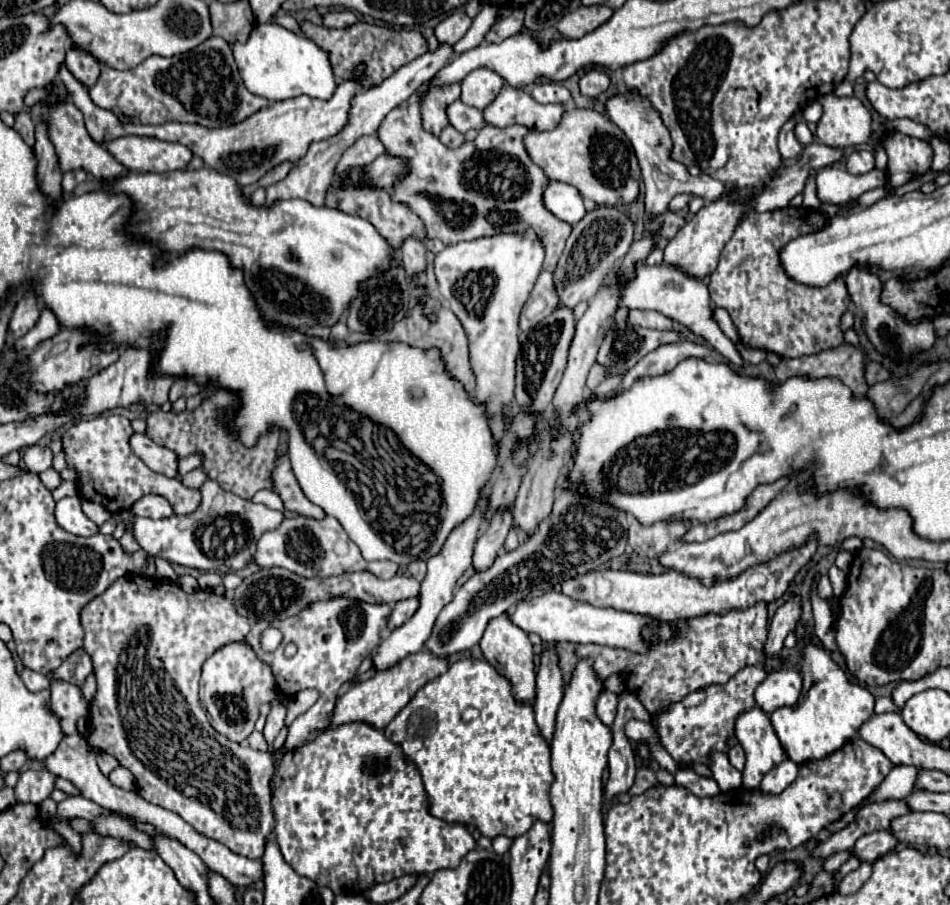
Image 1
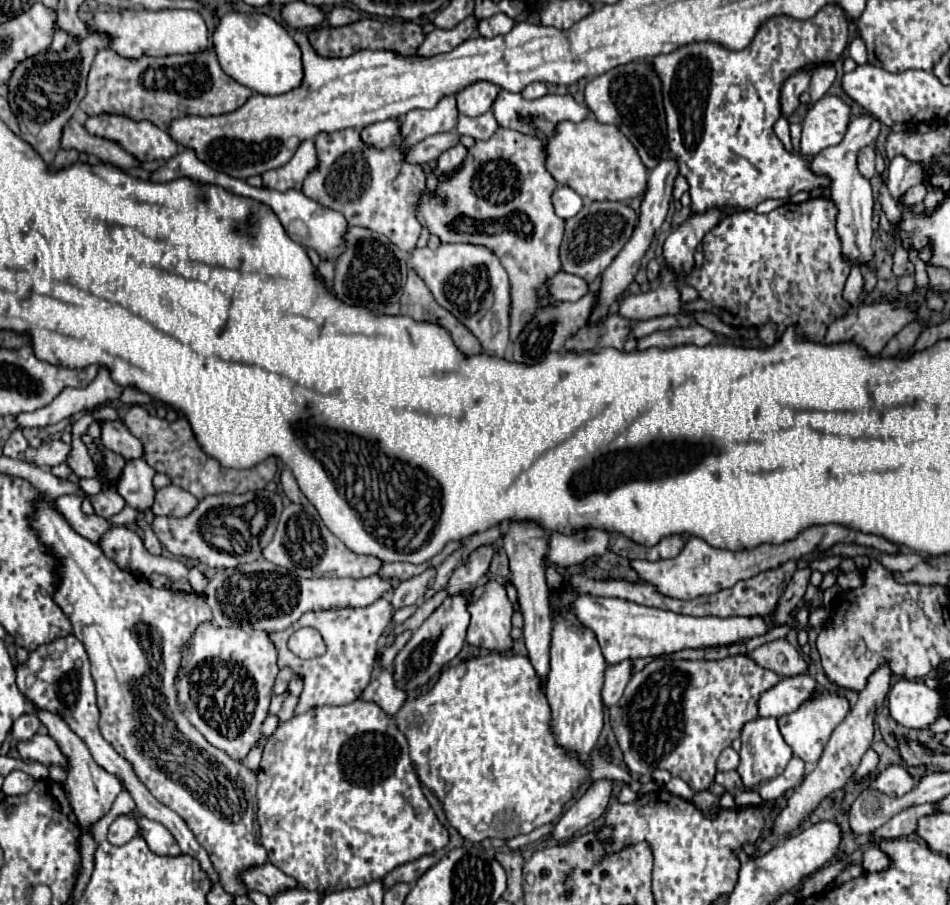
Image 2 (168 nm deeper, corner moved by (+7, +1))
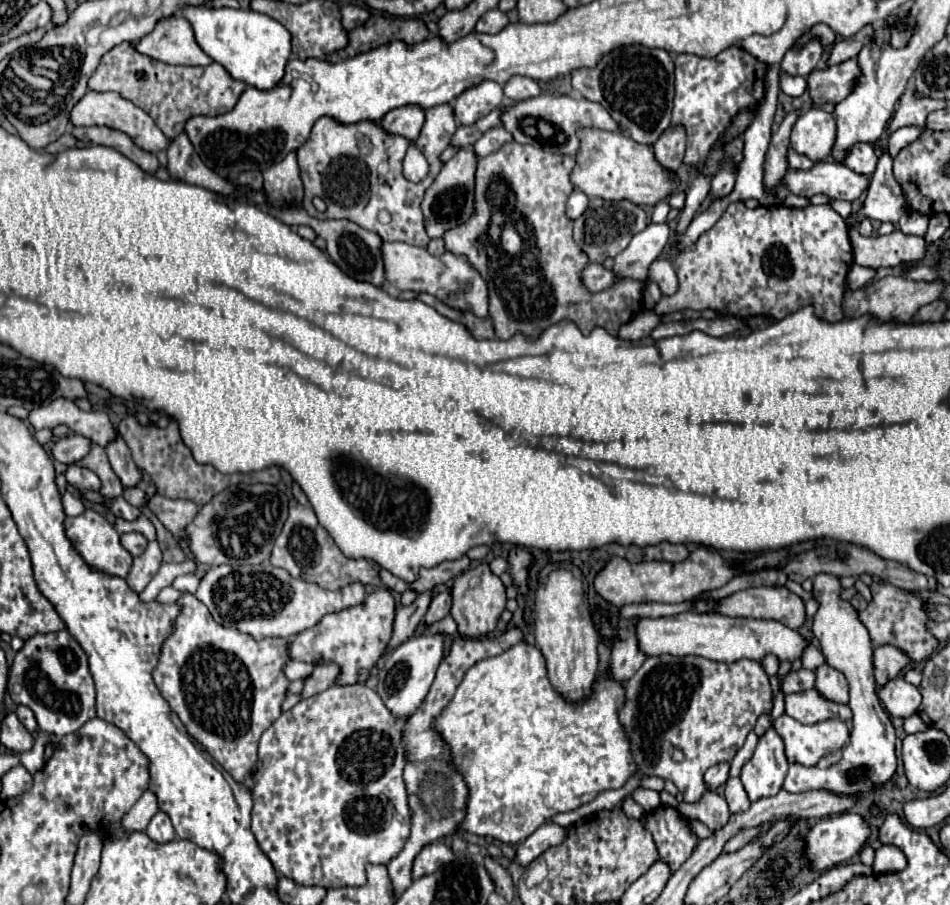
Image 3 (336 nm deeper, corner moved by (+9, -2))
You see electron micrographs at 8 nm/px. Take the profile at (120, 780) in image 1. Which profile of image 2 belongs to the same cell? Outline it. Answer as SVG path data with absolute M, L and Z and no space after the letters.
M38 710L36 712L40 722L48 728L48 734L58 742L60 750L64 752L64 756L68 758L70 762L70 770L68 770L68 782L64 786L68 798L70 798L70 804L72 804L72 810L82 826L84 832L88 832L90 824L96 822L98 818L102 818L110 808L112 808L112 802L114 798L124 790L122 786L122 778L118 778L116 774L110 774L106 770L102 770L102 766L98 766L94 762L94 758L90 756L90 750L86 746L86 742L82 742L82 738L78 738L78 734L74 734L70 730L70 726L66 726L66 722L62 722L62 718L58 718L58 714L50 714L48 710Z

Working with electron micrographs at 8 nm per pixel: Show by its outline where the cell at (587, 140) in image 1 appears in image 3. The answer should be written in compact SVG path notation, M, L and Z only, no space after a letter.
M580 129L578 137L582 147L576 155L576 167L570 175L570 181L588 197L602 197L610 201L628 199L636 205L656 205L672 195L680 185L678 175L664 169L656 161L650 145L640 145L622 131Z

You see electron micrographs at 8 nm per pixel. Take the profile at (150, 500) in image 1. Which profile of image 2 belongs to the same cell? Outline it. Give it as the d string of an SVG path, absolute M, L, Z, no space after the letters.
M142 458L126 462L126 468L117 484L117 491L130 508L140 510L140 512L152 508L154 494L156 494L156 490L152 486L154 474L156 474L156 470L152 466L148 466Z

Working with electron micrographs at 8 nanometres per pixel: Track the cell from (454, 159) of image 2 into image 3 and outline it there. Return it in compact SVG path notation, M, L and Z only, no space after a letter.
M460 149L450 161L444 163L442 171L434 179L434 183L426 189L422 199L422 213L424 213L424 227L430 239L442 237L448 229L462 225L476 213L474 207L474 175L476 175L476 155L470 149Z

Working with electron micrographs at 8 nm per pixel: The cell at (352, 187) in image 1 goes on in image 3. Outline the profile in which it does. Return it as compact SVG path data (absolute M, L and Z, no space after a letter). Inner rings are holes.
M436 105L426 109L426 123L414 141L424 153L430 171L428 175L412 183L402 175L402 161L410 141L400 135L392 135L376 121L358 121L356 125L338 123L332 117L320 117L312 129L310 139L296 151L304 181L304 209L318 219L348 219L360 227L378 233L384 241L404 241L416 247L426 247L430 237L424 231L424 217L420 203L424 191L432 185L440 173L440 153L450 145L456 121L450 105ZM312 197L326 201L326 211L320 213L312 205ZM388 211L390 221L380 223L378 215Z

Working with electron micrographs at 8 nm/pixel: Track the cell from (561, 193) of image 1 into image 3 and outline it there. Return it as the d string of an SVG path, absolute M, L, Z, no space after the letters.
M576 189L572 195L570 195L570 199L568 199L568 203L566 203L566 215L570 217L570 219L578 219L584 211L586 211L586 207L588 207L588 195L586 193L582 193L580 189Z

